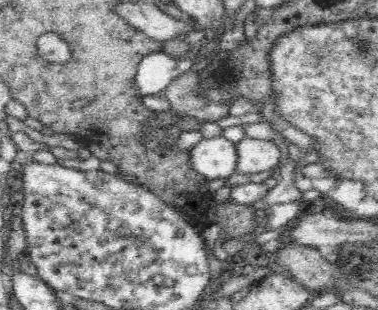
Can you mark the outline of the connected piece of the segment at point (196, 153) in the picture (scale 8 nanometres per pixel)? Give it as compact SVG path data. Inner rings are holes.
M223 135L217 138L205 138L191 150L189 162L207 181L215 178L228 178L236 172L236 143L227 140Z

